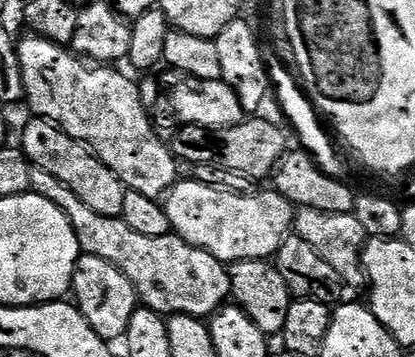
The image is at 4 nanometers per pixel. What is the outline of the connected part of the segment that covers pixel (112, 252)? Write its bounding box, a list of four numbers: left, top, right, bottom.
[31,170,231,320]

